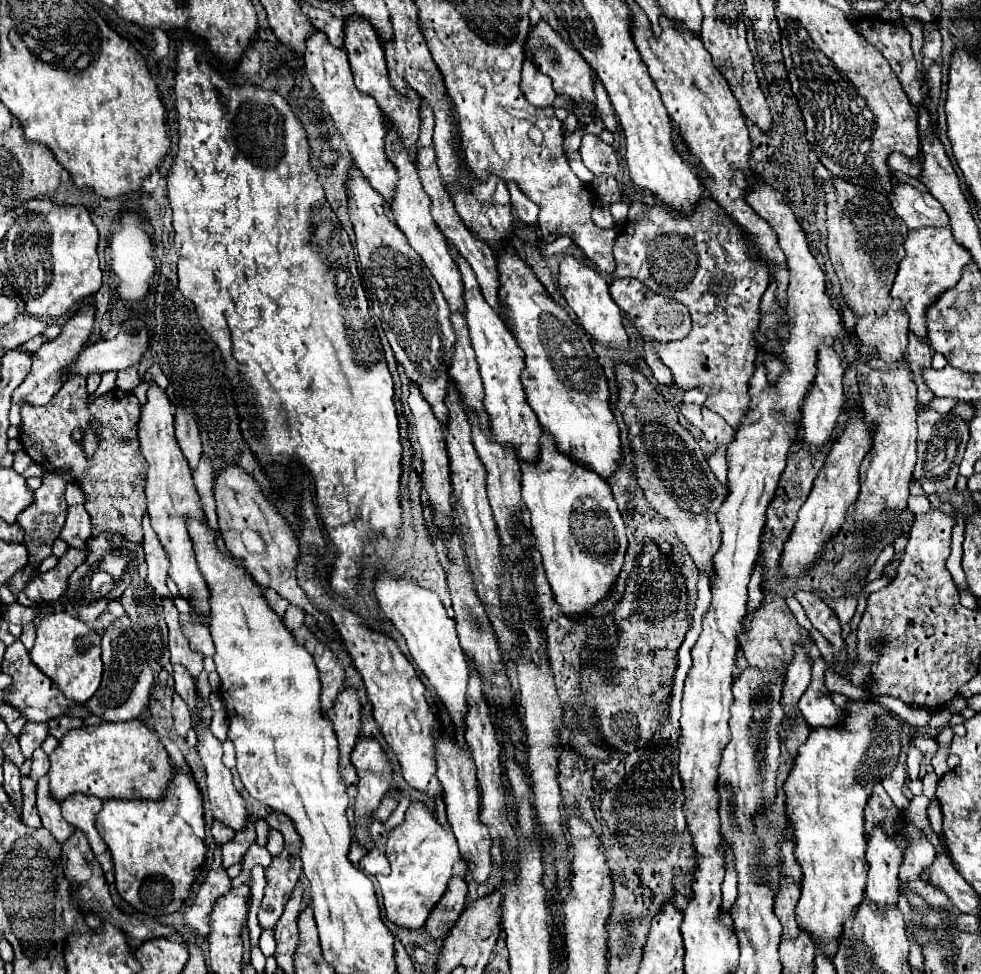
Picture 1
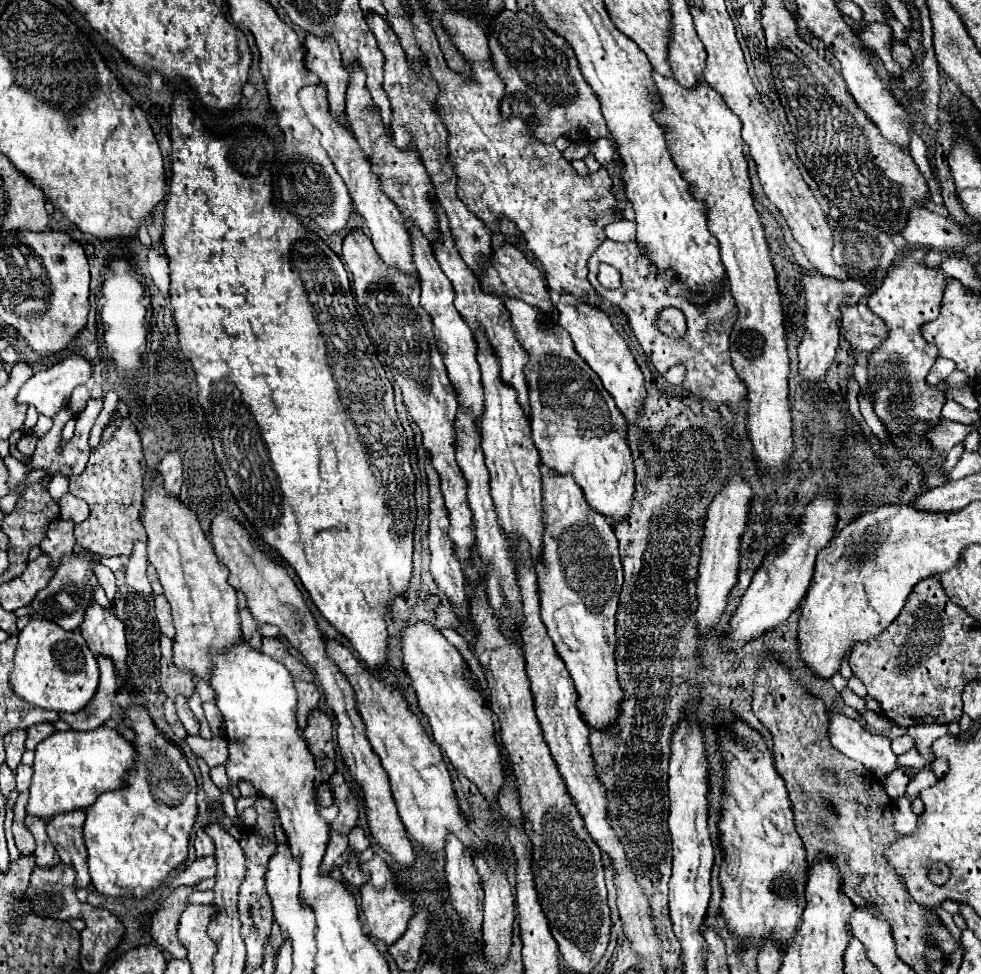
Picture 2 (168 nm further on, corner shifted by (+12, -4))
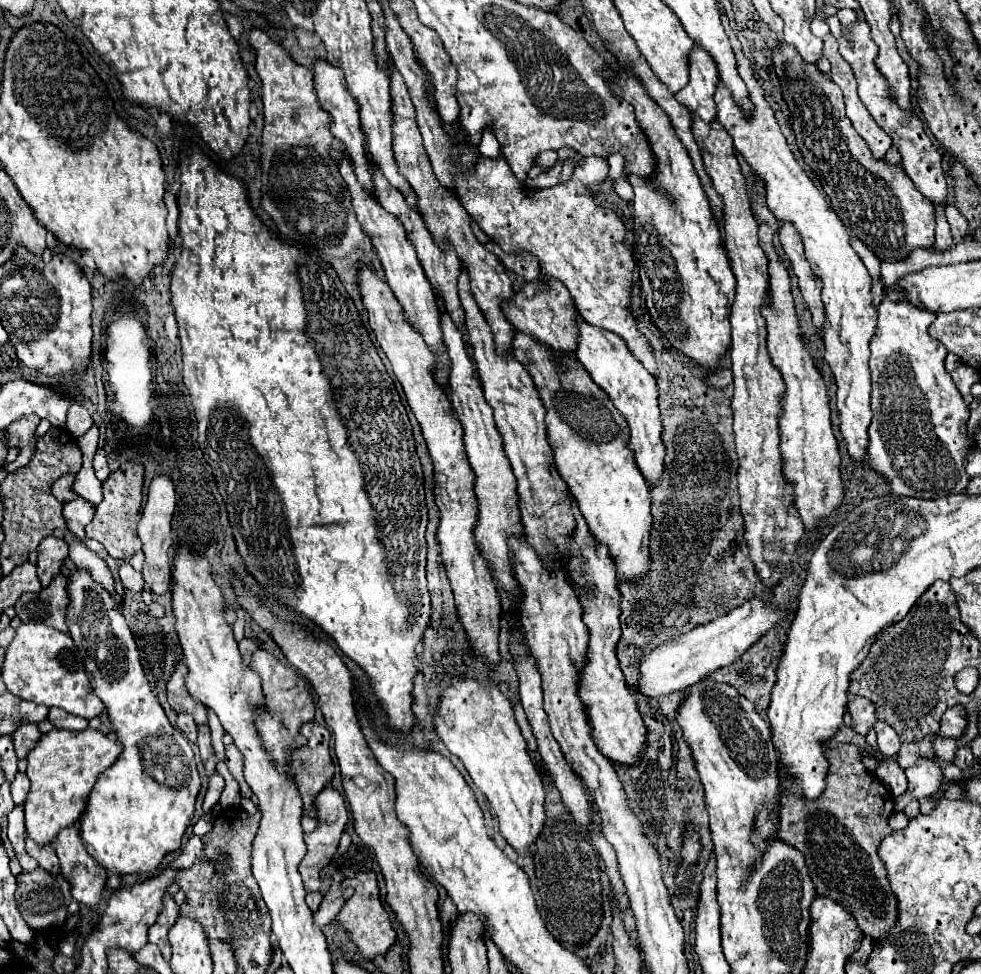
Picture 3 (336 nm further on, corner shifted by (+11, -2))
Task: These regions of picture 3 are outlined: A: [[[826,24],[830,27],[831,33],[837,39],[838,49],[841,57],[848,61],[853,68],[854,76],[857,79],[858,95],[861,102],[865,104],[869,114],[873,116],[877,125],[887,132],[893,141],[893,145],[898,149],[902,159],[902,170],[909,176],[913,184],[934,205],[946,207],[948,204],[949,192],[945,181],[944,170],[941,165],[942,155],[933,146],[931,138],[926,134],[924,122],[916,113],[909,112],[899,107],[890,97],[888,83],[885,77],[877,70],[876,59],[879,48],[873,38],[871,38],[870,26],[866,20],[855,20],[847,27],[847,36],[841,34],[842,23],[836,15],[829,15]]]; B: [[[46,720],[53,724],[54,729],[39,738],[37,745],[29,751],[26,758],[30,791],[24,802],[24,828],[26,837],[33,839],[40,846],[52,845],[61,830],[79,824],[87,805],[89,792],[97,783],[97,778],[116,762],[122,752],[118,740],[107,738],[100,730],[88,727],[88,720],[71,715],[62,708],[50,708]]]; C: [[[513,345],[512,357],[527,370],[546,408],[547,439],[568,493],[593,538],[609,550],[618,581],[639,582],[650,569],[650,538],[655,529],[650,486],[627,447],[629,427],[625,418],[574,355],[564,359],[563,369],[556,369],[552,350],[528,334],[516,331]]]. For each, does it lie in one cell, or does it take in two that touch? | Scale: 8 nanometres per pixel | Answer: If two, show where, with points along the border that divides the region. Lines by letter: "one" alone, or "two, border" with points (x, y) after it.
A: one
B: two, border (88, 727), (79, 730), (54, 728)
C: one

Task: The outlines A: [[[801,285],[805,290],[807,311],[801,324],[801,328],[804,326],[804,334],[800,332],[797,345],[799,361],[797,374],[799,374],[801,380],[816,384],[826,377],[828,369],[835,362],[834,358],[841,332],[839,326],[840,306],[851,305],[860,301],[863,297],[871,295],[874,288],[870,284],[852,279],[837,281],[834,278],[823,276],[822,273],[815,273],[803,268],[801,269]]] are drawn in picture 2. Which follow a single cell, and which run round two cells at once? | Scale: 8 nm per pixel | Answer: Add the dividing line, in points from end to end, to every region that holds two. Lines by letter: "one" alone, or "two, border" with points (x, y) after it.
A: one

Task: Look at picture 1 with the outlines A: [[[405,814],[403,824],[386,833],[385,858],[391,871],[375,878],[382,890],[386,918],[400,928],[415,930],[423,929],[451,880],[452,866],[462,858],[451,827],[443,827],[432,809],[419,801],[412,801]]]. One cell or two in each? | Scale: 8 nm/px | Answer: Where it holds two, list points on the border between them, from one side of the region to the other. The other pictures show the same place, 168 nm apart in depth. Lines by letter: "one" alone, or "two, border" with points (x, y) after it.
A: one

